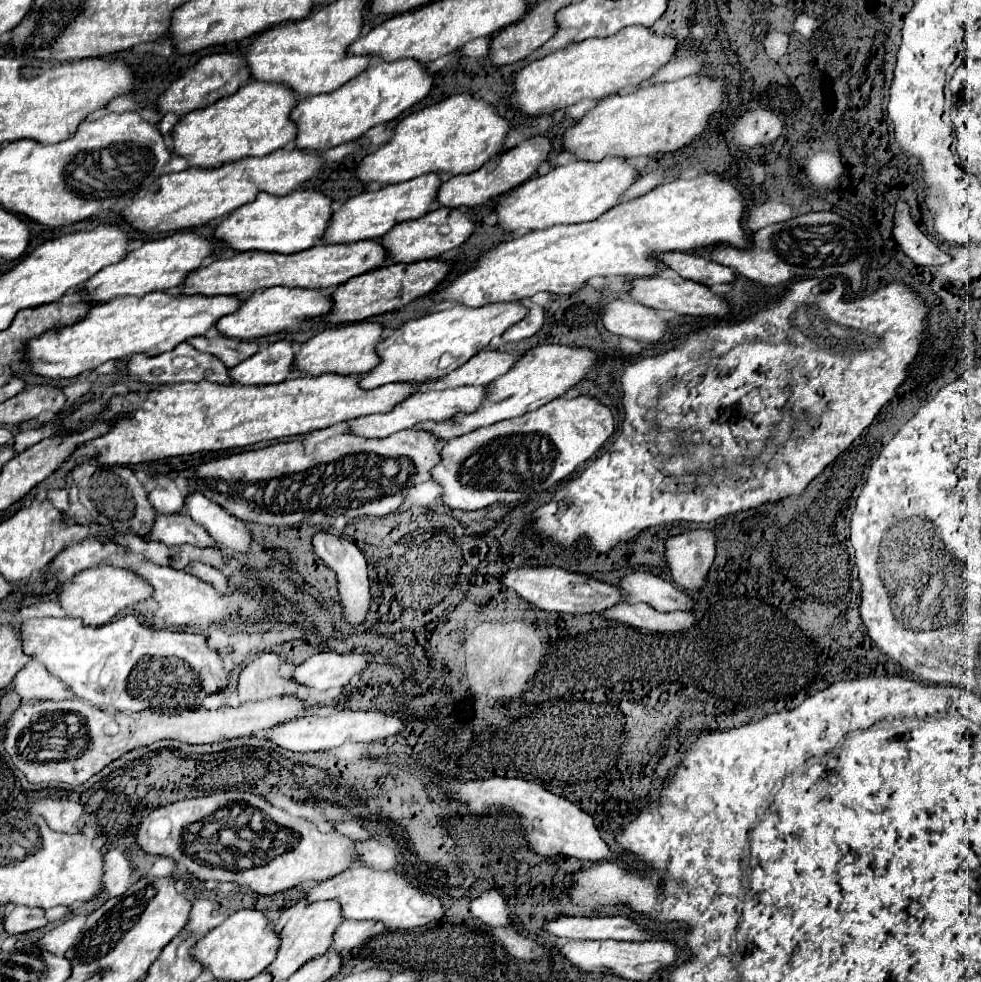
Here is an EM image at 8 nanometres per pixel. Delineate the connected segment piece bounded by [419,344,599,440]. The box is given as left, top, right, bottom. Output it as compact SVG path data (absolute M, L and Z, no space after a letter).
M543 344L527 350L521 360L499 380L491 382L489 394L481 408L473 414L457 414L445 422L425 422L419 424L423 430L433 432L441 440L449 440L455 436L463 436L475 428L489 426L507 418L521 416L525 412L537 410L543 404L563 396L569 388L573 388L577 382L587 378L591 374L593 366L597 364L597 352L591 348L581 348L581 346L565 346L565 344Z

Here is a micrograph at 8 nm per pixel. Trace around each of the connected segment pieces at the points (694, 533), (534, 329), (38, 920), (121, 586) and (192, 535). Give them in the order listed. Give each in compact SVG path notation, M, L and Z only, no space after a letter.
M693 528L687 534L667 538L665 558L673 580L687 590L701 588L715 558L715 544L715 530L705 528Z
M521 300L521 304L525 304L529 308L529 314L521 322L517 322L515 326L511 326L501 336L505 342L519 342L523 338L533 336L533 334L537 334L541 330L541 326L545 322L545 308L543 306L537 306L531 300Z
M17 906L7 918L5 918L5 930L9 934L21 934L29 932L35 928L47 926L47 916L45 910L41 908L27 908L27 906Z
M95 566L79 572L67 580L59 592L59 602L73 618L83 618L85 624L101 626L111 622L115 616L129 612L137 602L151 598L151 584L135 572L119 566Z
M161 514L153 520L153 532L143 536L145 540L157 540L167 546L193 544L193 546L215 546L211 536L195 524L187 514Z

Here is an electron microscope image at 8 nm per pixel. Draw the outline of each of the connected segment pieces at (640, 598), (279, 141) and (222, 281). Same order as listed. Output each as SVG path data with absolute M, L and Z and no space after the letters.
M643 570L625 574L619 582L619 590L627 602L647 602L661 612L693 608L693 600L675 584Z
M251 80L249 84L241 86L233 96L221 98L209 104L207 108L193 110L191 114L181 116L179 124L173 130L173 152L185 156L189 160L189 166L199 166L199 168L221 166L231 160L241 160L245 156L271 154L273 150L283 148L287 142L295 140L297 136L297 124L291 120L291 112L295 106L297 106L297 94L287 84Z
M363 240L349 244L317 244L299 254L277 254L277 252L239 252L227 260L215 260L213 264L199 268L187 276L185 294L251 294L261 288L289 286L289 288L331 288L341 286L353 276L377 270L389 260L389 252L379 240Z

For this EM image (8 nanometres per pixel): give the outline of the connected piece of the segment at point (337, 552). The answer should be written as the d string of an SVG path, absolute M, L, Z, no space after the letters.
M317 532L313 536L313 550L315 554L337 574L339 580L339 594L341 594L341 604L345 610L345 618L351 624L361 624L365 620L365 614L369 610L369 580L367 580L367 562L361 554L361 550L355 546L355 542L345 540L341 536L335 536L331 532Z

